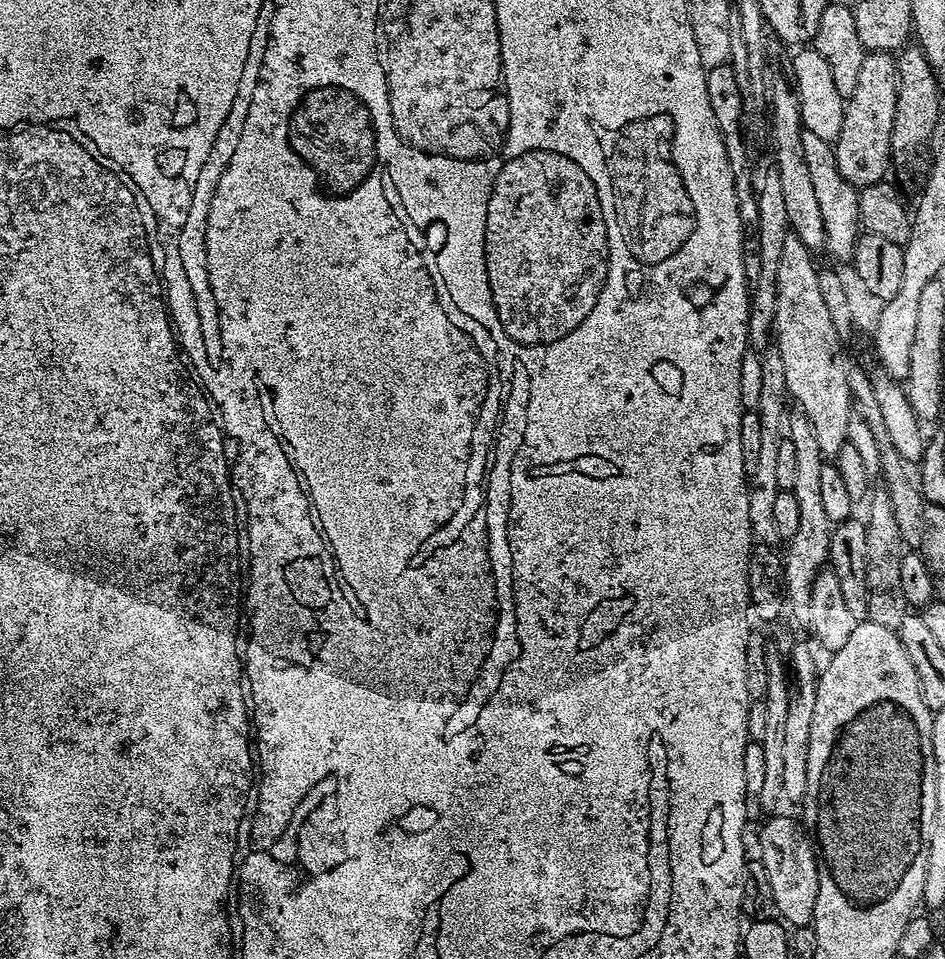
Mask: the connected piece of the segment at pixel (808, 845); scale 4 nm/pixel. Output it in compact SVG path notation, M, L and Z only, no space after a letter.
M773 815L763 827L762 825L759 827L759 840L762 842L760 863L770 878L777 915L791 927L808 926L812 921L818 898L815 845L799 819L794 820L784 815Z

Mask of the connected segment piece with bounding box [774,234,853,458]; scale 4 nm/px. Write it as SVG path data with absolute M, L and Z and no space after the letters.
M789 234L778 263L774 350L783 361L787 395L793 401L796 399L795 407L810 418L824 457L834 458L847 441L848 423L853 415L852 396L846 382L850 364L844 361L845 345L834 330L833 319L818 290L821 269L816 266L816 259L802 238Z

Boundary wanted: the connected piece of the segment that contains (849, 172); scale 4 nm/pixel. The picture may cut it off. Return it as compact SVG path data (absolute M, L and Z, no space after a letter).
M868 52L858 74L858 86L854 94L847 97L842 118L842 134L834 141L836 165L857 190L877 184L889 174L892 147L890 138L894 130L894 110L898 102L896 81L897 57L891 52Z

